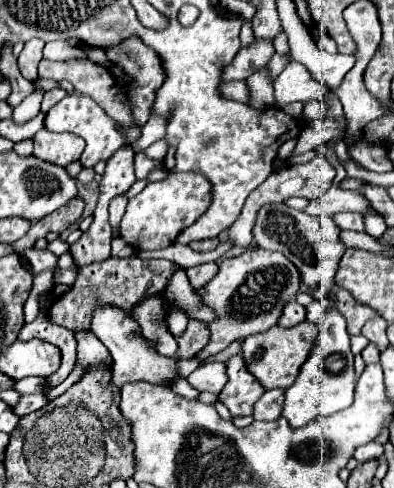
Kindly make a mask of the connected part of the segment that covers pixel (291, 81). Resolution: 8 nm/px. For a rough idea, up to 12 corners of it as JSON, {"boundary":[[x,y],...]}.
{"boundary":[[295,59],[279,73],[277,107],[319,100],[323,87]]}

